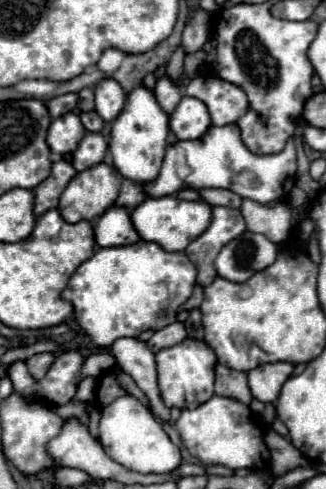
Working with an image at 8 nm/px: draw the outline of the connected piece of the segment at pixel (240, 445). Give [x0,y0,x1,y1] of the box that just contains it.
[175,396,271,470]

